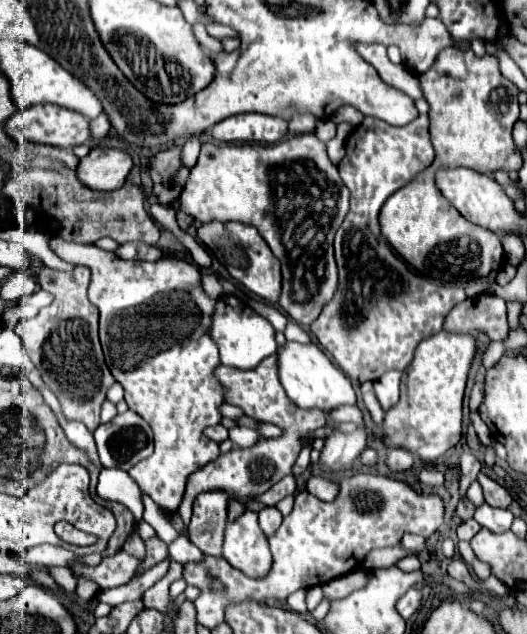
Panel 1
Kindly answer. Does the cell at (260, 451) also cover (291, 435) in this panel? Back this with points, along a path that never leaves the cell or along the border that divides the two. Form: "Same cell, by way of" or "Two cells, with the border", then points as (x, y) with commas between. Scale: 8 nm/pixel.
Same cell, by way of (276, 449)

